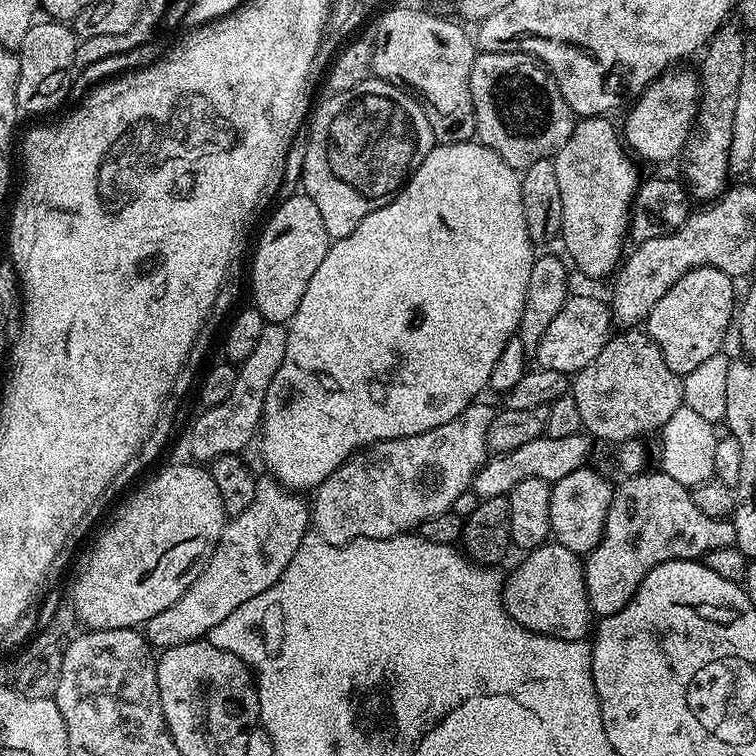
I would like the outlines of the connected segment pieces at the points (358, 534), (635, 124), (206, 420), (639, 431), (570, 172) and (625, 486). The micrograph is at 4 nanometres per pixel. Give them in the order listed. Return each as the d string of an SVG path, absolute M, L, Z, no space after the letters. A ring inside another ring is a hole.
M480 403L468 404L462 414L450 418L450 422L442 422L442 426L434 426L434 430L383 440L368 448L361 448L342 466L338 466L330 478L323 480L314 489L313 496L316 497L311 497L310 524L315 535L331 544L348 544L352 540L381 540L411 533L419 529L426 518L438 518L438 514L452 511L454 498L471 489L472 479L490 455L486 430L490 430L490 422L496 417L497 409Z
M684 66L673 67L657 76L631 101L632 109L624 120L624 128L622 124L622 140L627 151L637 161L664 164L675 156L677 159L684 151L684 143L688 141L688 136L696 123L701 86L700 77L693 69L691 72L688 68L680 67Z
M265 323L262 335L258 338L250 358L246 358L237 367L237 377L231 393L213 408L205 407L200 417L192 424L192 433L188 436L188 448L192 451L191 459L196 462L211 462L223 456L235 456L243 453L248 443L257 439L264 418L266 390L270 390L270 382L274 382L274 374L278 374L278 366L282 366L282 358L286 358L287 327L283 324Z
M620 330L602 346L602 354L590 362L570 380L570 394L578 402L578 414L583 431L597 441L609 440L613 446L619 446L625 440L644 438L647 432L660 430L674 410L684 404L684 382L662 358L662 350L644 330Z
M607 115L577 119L570 138L566 138L566 146L551 159L562 197L559 239L564 240L567 259L572 259L584 276L611 277L617 271L626 252L624 240L638 187L637 165L626 151L617 125L615 128L608 119Z
M643 470L636 475L625 475L621 479L621 484L615 485L602 538L595 550L587 553L584 564L584 585L593 617L603 618L610 614L618 614L618 610L622 610L622 606L626 606L626 602L634 598L642 578L646 578L646 574L650 574L654 566L671 560L700 560L718 546L735 545L731 519L715 520L702 514L702 510L694 506L688 486L676 482L661 470L650 471Z

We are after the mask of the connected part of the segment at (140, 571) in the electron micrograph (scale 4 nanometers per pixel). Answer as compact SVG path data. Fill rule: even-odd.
M187 462L188 464L172 464L169 468L164 468L128 505L124 508L124 513L105 530L100 536L100 541L96 544L96 549L92 552L92 557L88 560L88 565L84 568L84 573L76 580L76 585L72 588L71 607L75 609L77 621L85 629L95 630L98 628L134 628L139 629L148 623L150 618L154 618L154 614L162 614L162 610L166 610L166 606L174 606L174 602L178 602L178 598L182 598L182 594L186 594L186 590L198 578L200 571L204 569L204 564L213 552L215 552L220 535L226 523L224 515L224 503L222 502L222 494L218 494L218 482L214 482L211 471L207 467L201 466L196 462Z

